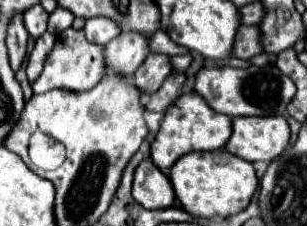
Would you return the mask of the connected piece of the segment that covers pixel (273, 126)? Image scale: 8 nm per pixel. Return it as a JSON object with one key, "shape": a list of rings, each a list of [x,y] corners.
{"shape":[[[283,116],[233,118],[233,136],[227,150],[249,162],[275,160],[289,142],[289,124]]]}

